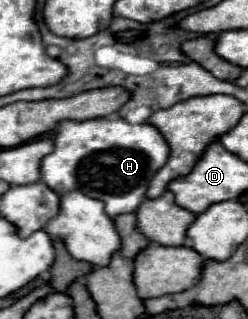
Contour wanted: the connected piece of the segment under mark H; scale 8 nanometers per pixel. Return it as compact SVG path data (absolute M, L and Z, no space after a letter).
M100 117L90 121L60 121L52 135L54 149L40 161L40 175L42 181L56 193L68 193L68 191L82 191L88 197L100 199L104 203L104 211L110 217L122 215L122 213L134 213L138 205L146 197L146 189L154 173L168 161L168 143L160 135L160 131L154 125L142 123L142 125L130 125L120 117Z

